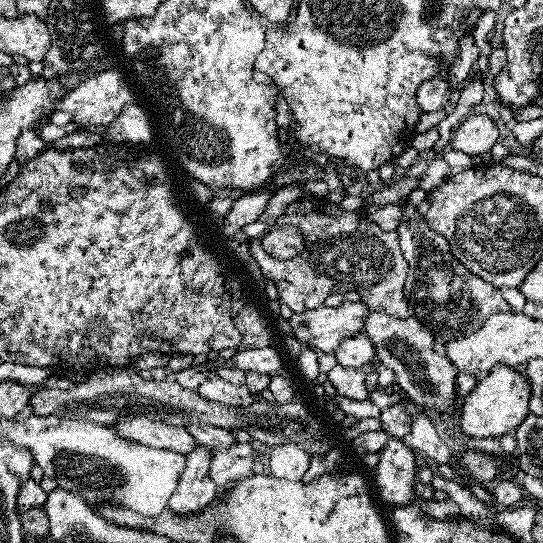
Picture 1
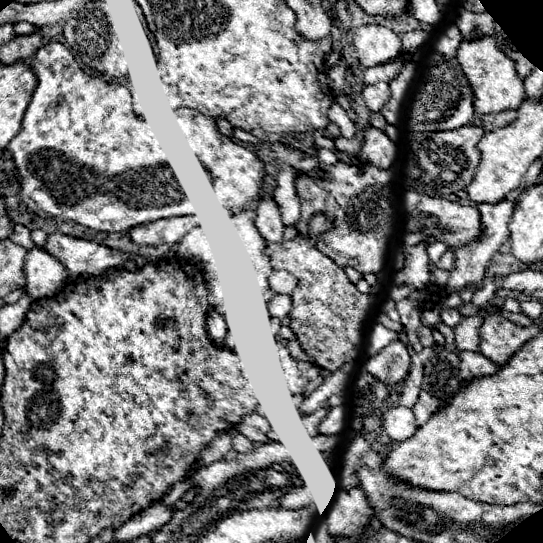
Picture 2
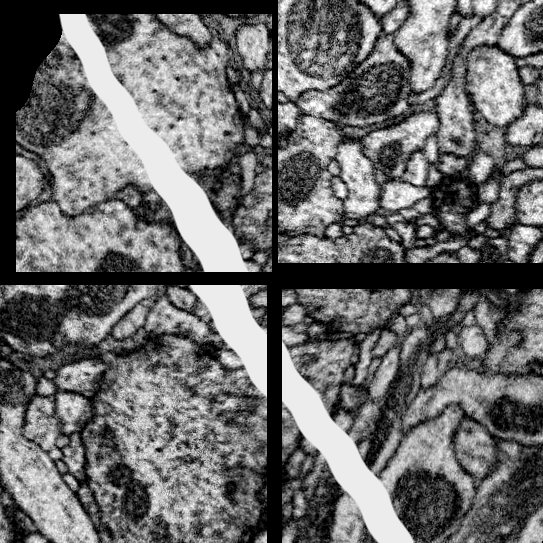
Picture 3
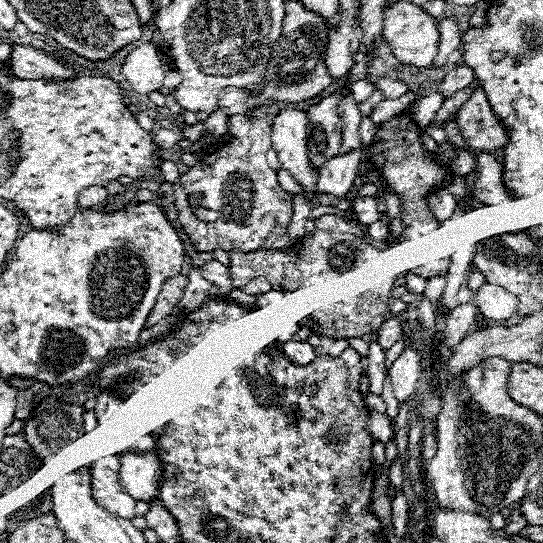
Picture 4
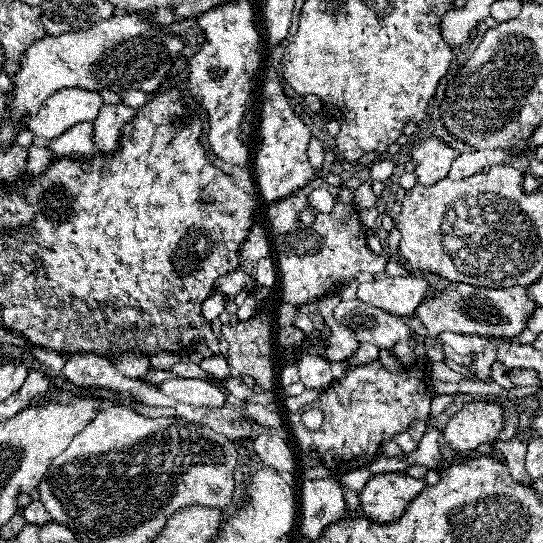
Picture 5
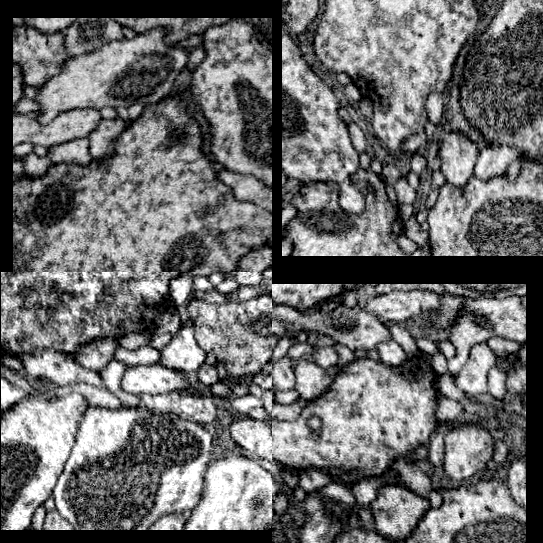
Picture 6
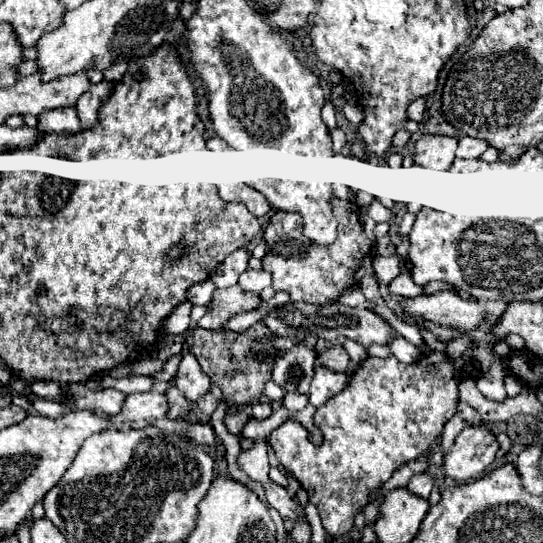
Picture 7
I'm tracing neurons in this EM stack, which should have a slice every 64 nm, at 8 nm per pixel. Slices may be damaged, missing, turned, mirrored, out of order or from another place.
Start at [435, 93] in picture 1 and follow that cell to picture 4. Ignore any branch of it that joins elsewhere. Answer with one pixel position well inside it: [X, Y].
[28, 62]

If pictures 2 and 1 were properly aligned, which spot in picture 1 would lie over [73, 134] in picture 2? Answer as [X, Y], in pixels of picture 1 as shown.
[190, 47]

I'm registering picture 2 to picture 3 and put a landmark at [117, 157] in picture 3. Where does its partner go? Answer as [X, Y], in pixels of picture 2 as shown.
[224, 82]

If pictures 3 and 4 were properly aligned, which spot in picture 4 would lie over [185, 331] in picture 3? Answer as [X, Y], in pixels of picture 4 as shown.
[224, 298]

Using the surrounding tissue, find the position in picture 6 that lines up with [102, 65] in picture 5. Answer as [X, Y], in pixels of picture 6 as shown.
[107, 88]

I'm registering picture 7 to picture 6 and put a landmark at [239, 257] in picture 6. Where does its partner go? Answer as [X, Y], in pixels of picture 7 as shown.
[225, 253]

